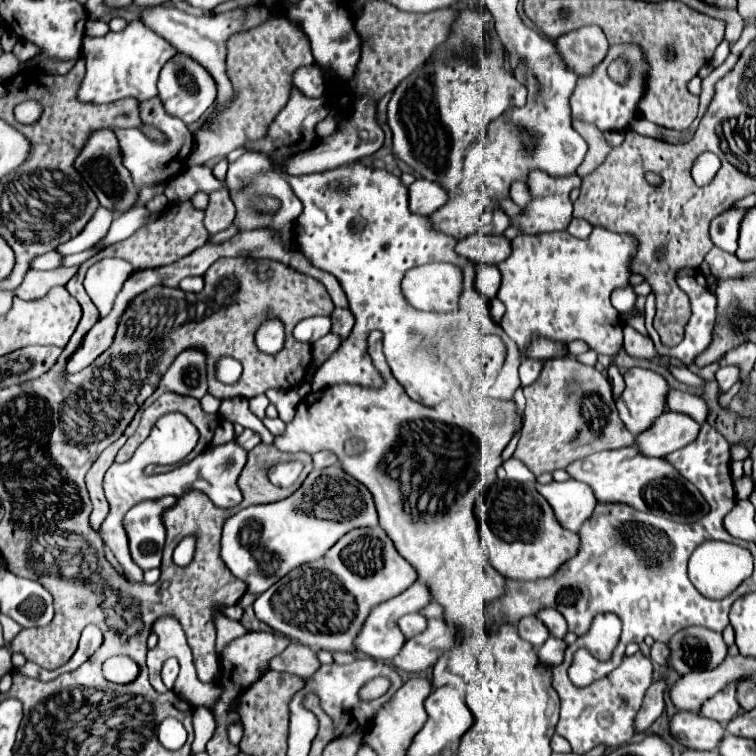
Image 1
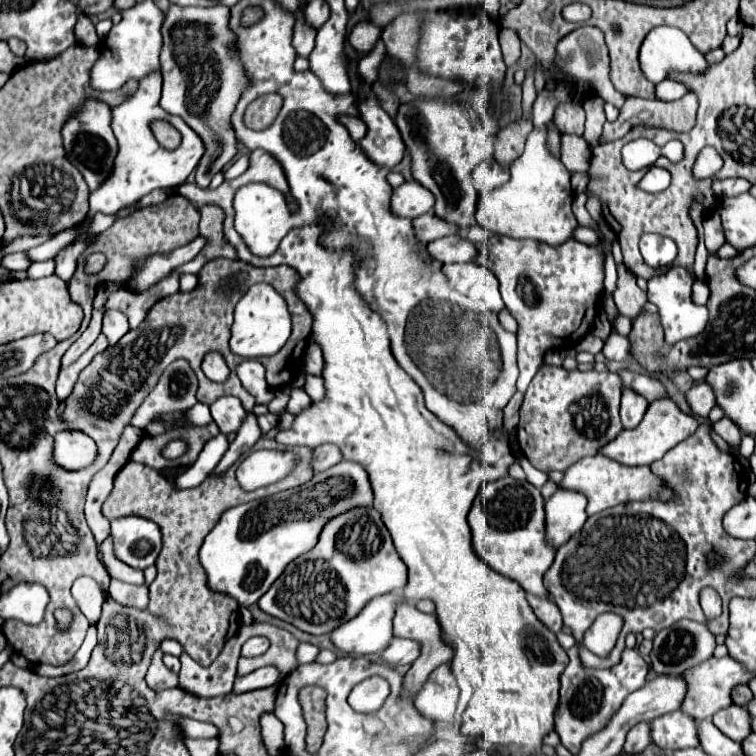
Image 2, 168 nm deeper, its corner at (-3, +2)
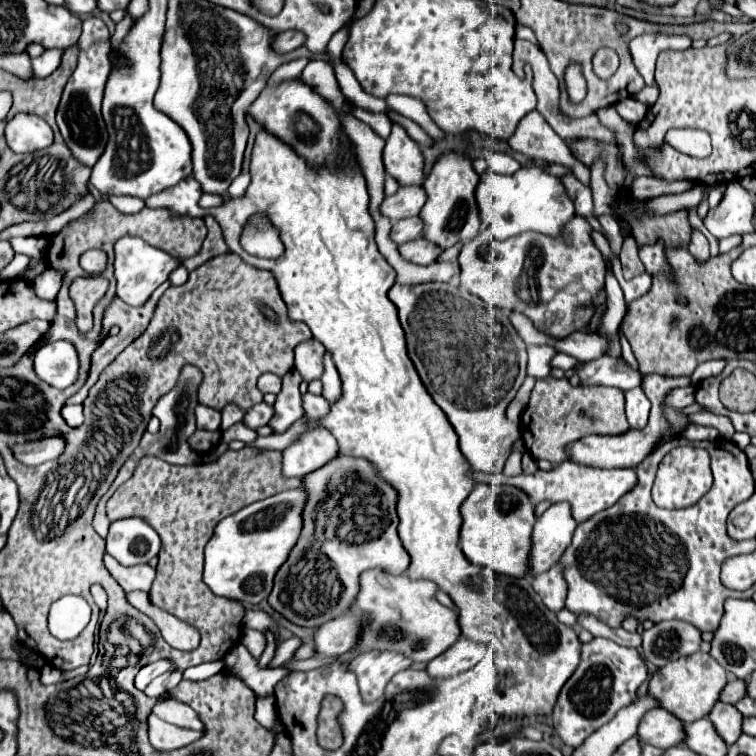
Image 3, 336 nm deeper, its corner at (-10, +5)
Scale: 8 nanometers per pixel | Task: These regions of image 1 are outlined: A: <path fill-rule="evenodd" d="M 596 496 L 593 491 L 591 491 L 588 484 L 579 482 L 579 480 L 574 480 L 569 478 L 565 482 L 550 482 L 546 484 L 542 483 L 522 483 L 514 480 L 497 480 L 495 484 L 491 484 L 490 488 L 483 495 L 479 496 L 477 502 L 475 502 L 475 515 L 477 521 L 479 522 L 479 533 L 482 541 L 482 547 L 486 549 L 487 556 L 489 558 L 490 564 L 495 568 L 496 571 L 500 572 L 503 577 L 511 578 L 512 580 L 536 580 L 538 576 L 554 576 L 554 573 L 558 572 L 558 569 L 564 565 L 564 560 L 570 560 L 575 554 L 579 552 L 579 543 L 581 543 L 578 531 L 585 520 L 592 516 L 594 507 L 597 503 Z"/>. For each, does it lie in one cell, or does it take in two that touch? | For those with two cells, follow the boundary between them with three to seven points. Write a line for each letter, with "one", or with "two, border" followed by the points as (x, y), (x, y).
A: two, border (535, 483), (535, 488), (547, 502), (557, 520), (568, 530), (577, 533)

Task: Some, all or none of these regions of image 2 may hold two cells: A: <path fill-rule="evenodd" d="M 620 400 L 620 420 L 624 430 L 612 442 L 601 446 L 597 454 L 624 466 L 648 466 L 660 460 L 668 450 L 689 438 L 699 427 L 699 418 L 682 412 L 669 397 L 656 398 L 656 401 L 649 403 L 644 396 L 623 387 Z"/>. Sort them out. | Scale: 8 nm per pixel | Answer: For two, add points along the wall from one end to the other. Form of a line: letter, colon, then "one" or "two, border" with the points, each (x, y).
A: two, border (649, 403), (640, 421), (634, 427), (624, 429)

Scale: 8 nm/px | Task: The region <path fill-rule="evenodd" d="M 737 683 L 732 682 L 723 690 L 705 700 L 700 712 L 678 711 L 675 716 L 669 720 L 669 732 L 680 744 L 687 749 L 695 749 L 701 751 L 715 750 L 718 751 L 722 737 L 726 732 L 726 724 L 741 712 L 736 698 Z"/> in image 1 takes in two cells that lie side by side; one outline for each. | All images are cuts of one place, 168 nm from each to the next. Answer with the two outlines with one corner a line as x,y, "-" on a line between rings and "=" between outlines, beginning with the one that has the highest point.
732,682
723,690
705,700
700,709
700,715
710,718
726,726
732,718
741,712
736,698
737,683
=
678,711
669,722
669,732
671,735
687,749
718,751
722,737
727,734
725,726
722,726
722,724
715,720
705,718
700,715
700,712
693,713
693,711

